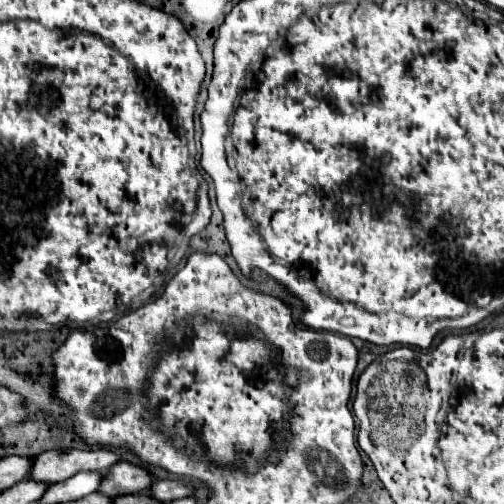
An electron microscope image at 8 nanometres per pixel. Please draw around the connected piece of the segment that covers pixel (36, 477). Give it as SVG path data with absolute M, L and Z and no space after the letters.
M67 449L67 451L45 451L31 461L29 481L59 483L73 477L79 471L105 473L119 457L109 449Z

